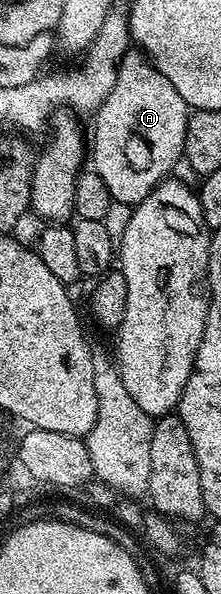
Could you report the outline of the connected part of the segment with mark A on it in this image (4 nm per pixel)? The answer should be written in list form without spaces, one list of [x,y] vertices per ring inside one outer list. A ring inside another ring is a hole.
[[[136,49],[125,53],[120,61],[114,87],[94,115],[96,126],[92,129],[92,137],[90,133],[91,172],[102,175],[102,183],[110,187],[110,195],[117,206],[135,207],[182,161],[189,112],[190,107],[175,90],[170,79],[166,79],[157,68],[154,68],[143,53]]]

